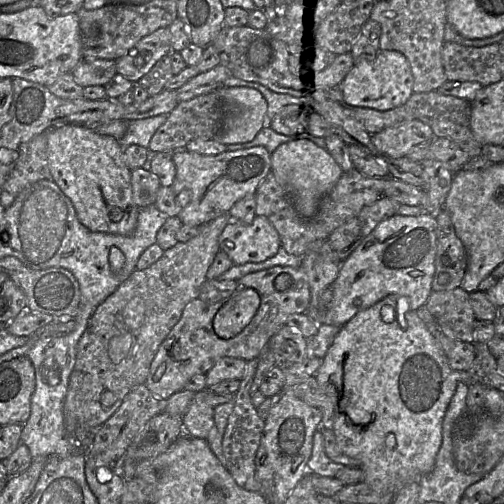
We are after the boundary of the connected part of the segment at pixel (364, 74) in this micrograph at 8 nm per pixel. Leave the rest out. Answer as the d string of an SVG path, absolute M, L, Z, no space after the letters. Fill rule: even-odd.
M379 50L357 61L340 84L345 102L352 106L388 111L403 105L413 92L414 77L408 59L394 50Z

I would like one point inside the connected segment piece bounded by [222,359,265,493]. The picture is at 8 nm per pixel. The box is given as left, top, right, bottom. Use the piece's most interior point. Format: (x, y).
(241, 438)

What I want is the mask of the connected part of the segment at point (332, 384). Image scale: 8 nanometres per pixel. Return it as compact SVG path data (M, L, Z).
M390 294L373 306L358 312L351 320L343 325L335 336L333 343L329 347L322 363L315 373L315 378L321 389L329 396L334 404L334 427L337 444L339 448L349 457L359 461L360 467L364 472L363 482L367 483L376 492L398 493L405 485L410 482L418 481L423 475L433 471L437 453L442 443L443 420L452 397L455 394L458 384L458 371L454 371L448 362L442 347L427 328L425 322L418 316L416 311L409 310L402 320L398 318L392 323L386 323L381 318L381 310L384 306L396 308L397 294Z

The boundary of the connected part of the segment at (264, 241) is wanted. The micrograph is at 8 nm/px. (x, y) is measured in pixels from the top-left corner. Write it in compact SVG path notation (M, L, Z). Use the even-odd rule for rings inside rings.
M256 215L250 223L230 221L219 237L219 248L231 259L233 264L260 263L273 257L281 246L280 237L265 216Z

